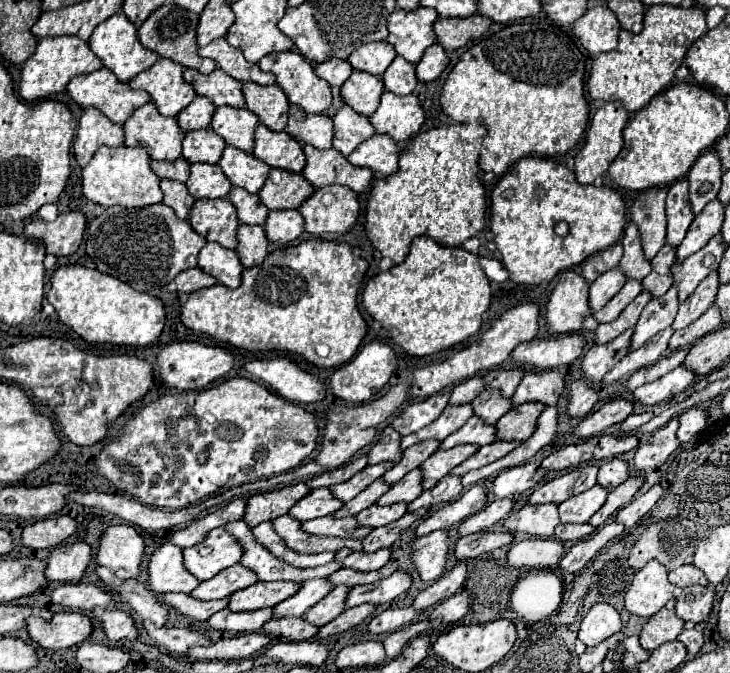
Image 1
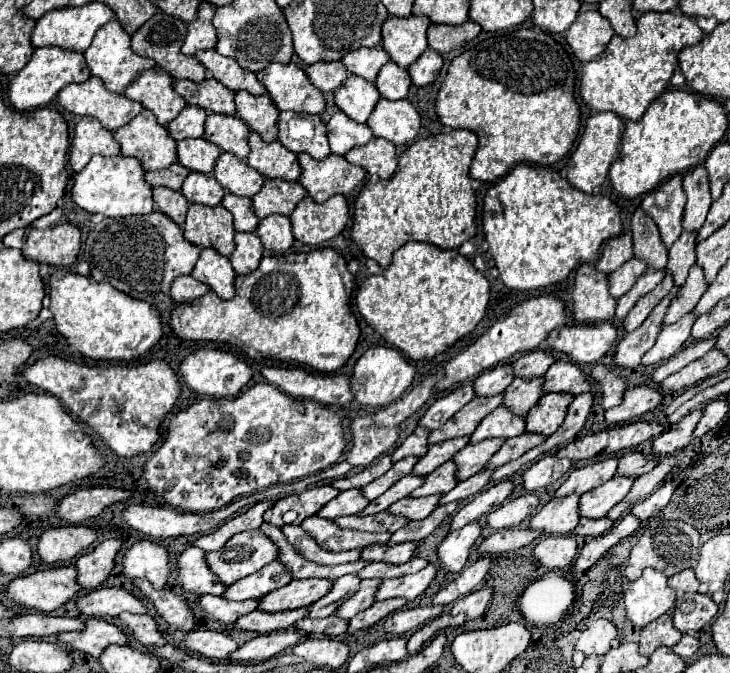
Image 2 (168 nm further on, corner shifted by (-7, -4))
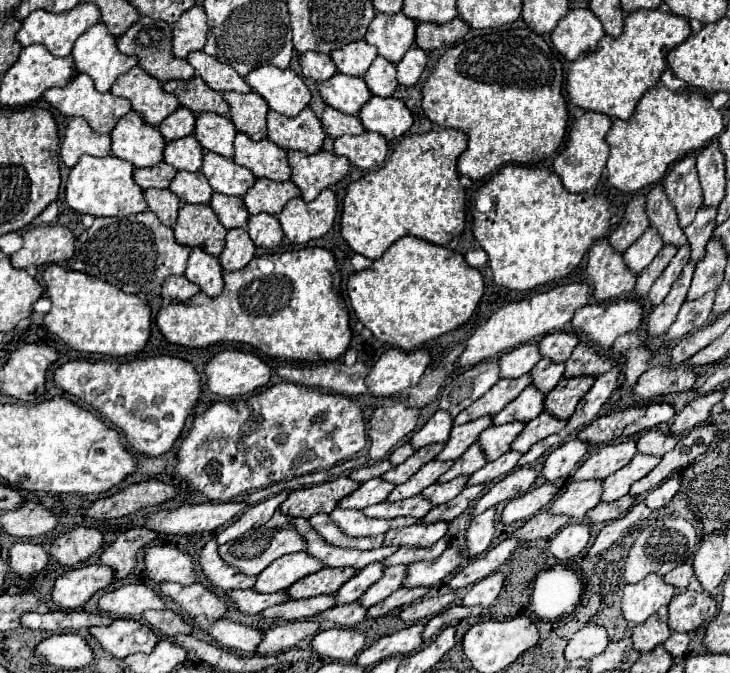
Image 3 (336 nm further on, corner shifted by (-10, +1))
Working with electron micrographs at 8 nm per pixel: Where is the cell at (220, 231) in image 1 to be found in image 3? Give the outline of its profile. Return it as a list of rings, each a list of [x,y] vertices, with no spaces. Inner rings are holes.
[[[182,205],[176,227],[176,241],[188,247],[202,247],[210,255],[220,255],[224,249],[226,227],[216,219],[210,205]]]

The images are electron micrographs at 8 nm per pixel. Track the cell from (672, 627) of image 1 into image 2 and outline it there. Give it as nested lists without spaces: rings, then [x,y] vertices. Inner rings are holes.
[[[663,614],[661,618],[653,620],[649,626],[645,626],[641,630],[639,654],[651,656],[655,652],[655,648],[659,648],[659,646],[673,646],[673,644],[677,644],[679,638],[681,638],[681,632],[677,632],[677,628],[673,628],[671,616]]]

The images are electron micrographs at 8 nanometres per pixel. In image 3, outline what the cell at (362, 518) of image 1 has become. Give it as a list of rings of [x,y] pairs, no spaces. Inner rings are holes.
[[[456,477],[456,479],[452,479],[452,481],[448,481],[448,483],[440,483],[440,485],[430,485],[430,487],[426,487],[424,491],[422,491],[422,495],[432,503],[432,505],[444,505],[444,503],[448,503],[450,499],[454,499],[462,489],[464,489],[464,485],[466,485],[466,477]]]

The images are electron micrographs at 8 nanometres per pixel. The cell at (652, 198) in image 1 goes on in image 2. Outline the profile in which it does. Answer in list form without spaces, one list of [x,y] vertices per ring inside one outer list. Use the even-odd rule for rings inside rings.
[[[675,174],[673,178],[665,180],[661,186],[651,190],[641,208],[655,220],[661,230],[661,238],[667,248],[679,238],[683,226],[683,210],[685,210],[687,196],[683,192],[683,174]]]

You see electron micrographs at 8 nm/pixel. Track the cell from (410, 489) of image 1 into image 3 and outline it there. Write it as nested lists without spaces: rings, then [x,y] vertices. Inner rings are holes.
[[[474,443],[474,445],[470,445],[470,447],[466,449],[466,453],[464,453],[460,459],[454,461],[454,465],[450,467],[450,471],[446,471],[446,473],[438,479],[438,483],[450,481],[450,479],[460,477],[460,475],[470,477],[472,473],[476,473],[476,471],[478,471],[480,467],[484,467],[484,465],[486,465],[486,459],[484,459],[478,443]]]

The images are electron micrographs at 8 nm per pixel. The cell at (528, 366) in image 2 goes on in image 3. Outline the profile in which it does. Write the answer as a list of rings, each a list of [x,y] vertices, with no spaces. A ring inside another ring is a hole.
[[[558,331],[542,337],[538,343],[538,351],[542,359],[552,359],[552,363],[564,363],[570,357],[576,343],[578,343],[578,337],[574,333]]]

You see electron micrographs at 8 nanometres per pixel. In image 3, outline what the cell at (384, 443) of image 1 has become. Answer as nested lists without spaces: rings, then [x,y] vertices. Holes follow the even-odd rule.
[[[436,411],[420,431],[414,431],[414,435],[410,437],[410,445],[414,449],[420,449],[424,445],[446,443],[450,429],[452,429],[452,417],[446,411]]]

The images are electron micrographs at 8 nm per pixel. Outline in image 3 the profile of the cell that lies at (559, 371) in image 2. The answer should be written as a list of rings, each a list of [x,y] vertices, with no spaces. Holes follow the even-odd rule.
[[[578,343],[570,355],[570,359],[564,363],[566,371],[564,377],[582,377],[582,375],[590,375],[590,377],[600,377],[606,371],[610,371],[614,367],[614,361],[610,361],[606,355],[594,351],[592,347],[588,347],[586,343]]]

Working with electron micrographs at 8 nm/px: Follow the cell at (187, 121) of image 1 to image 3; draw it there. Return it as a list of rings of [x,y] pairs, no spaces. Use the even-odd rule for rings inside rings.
[[[178,107],[172,115],[168,115],[160,123],[160,133],[164,135],[164,139],[172,141],[172,139],[192,135],[194,125],[196,125],[196,115],[192,111],[188,111],[188,109],[184,109],[184,107]]]

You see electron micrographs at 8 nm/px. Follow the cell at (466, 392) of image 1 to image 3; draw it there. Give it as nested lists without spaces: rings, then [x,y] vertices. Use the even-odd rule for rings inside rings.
[[[530,343],[530,345],[522,345],[512,349],[510,353],[504,353],[498,359],[500,365],[500,379],[516,379],[526,375],[536,363],[540,361],[540,353],[538,353],[538,345]]]

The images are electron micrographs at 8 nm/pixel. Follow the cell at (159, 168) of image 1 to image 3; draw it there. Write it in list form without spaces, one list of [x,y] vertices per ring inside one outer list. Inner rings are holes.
[[[160,163],[154,167],[146,167],[146,169],[136,169],[134,171],[134,181],[142,187],[142,189],[166,189],[170,185],[170,181],[176,177],[178,169],[174,169],[168,163]]]

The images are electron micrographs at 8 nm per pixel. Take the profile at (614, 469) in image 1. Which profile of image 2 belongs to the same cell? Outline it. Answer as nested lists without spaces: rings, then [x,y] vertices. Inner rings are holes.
[[[627,452],[619,460],[617,474],[623,474],[623,476],[641,476],[641,474],[649,472],[657,462],[659,462],[659,458],[647,458],[641,452]]]

